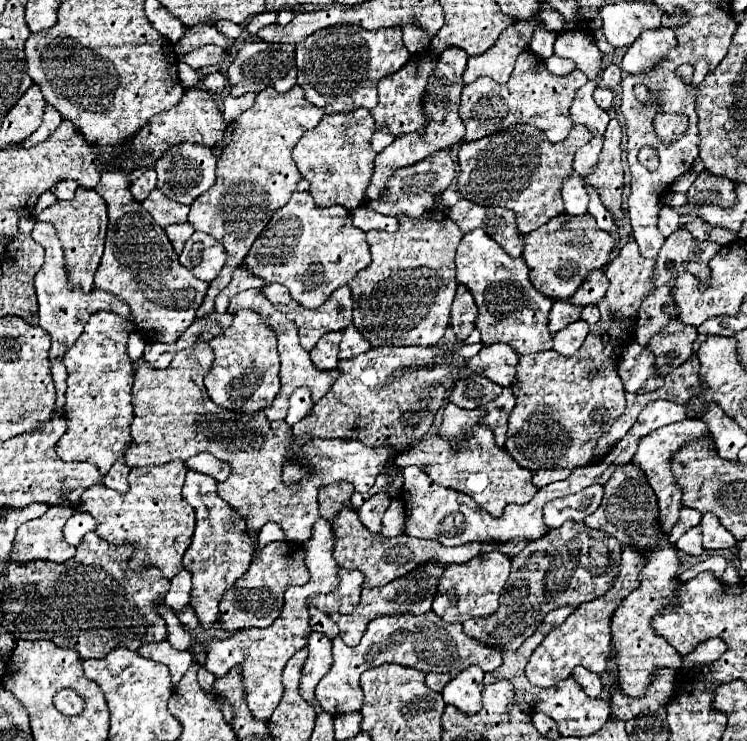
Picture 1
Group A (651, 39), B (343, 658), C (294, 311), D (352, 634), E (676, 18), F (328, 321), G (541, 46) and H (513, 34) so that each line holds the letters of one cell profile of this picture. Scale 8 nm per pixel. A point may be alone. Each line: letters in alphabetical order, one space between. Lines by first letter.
A
B
C F
D
E
G
H

